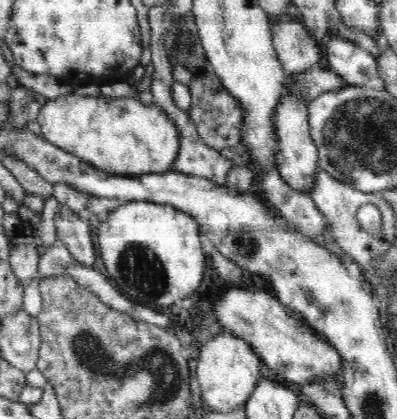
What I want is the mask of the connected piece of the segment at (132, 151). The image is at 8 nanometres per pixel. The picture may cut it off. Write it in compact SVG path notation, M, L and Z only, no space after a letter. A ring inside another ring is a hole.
M70 93L45 102L37 114L37 121L49 143L75 155L80 162L96 168L101 174L139 176L167 172L180 149L176 122L167 118L154 102L145 105L138 98Z

